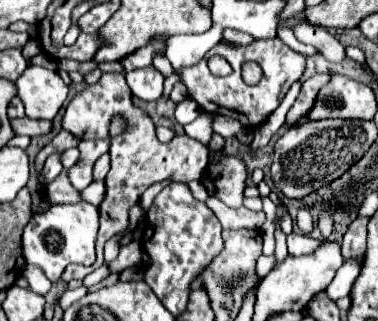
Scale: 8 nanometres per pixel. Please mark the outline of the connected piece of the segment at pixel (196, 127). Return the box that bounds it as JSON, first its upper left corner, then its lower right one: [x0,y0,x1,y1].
[183,112,213,144]

